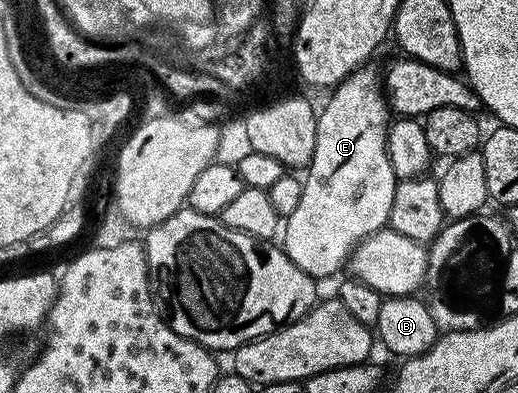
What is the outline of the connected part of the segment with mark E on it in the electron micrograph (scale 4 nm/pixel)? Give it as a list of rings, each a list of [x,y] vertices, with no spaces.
[[[371,67],[356,69],[342,83],[334,86],[331,95],[327,106],[321,109],[315,119],[317,135],[313,159],[302,178],[301,203],[297,203],[293,215],[285,218],[285,224],[281,229],[283,252],[289,255],[289,259],[293,259],[293,263],[297,263],[297,267],[301,267],[301,271],[316,279],[331,277],[342,265],[344,268],[355,246],[369,234],[376,233],[388,224],[393,205],[393,191],[397,184],[387,154],[389,104],[380,74],[375,74]]]

